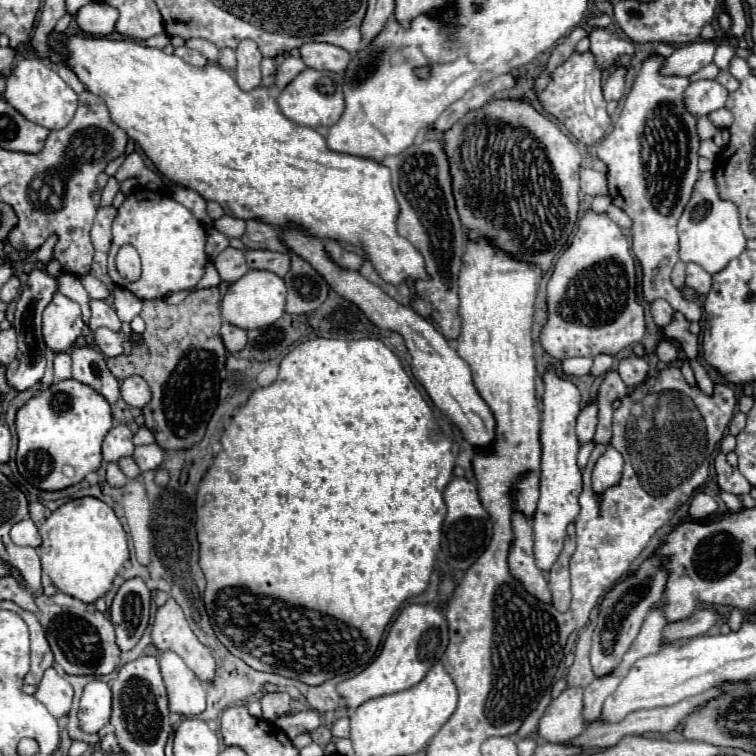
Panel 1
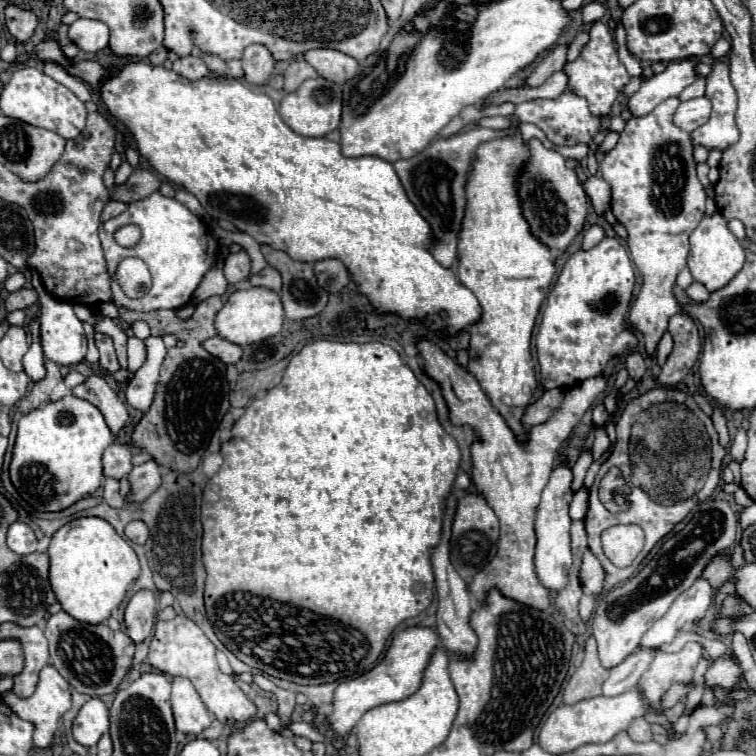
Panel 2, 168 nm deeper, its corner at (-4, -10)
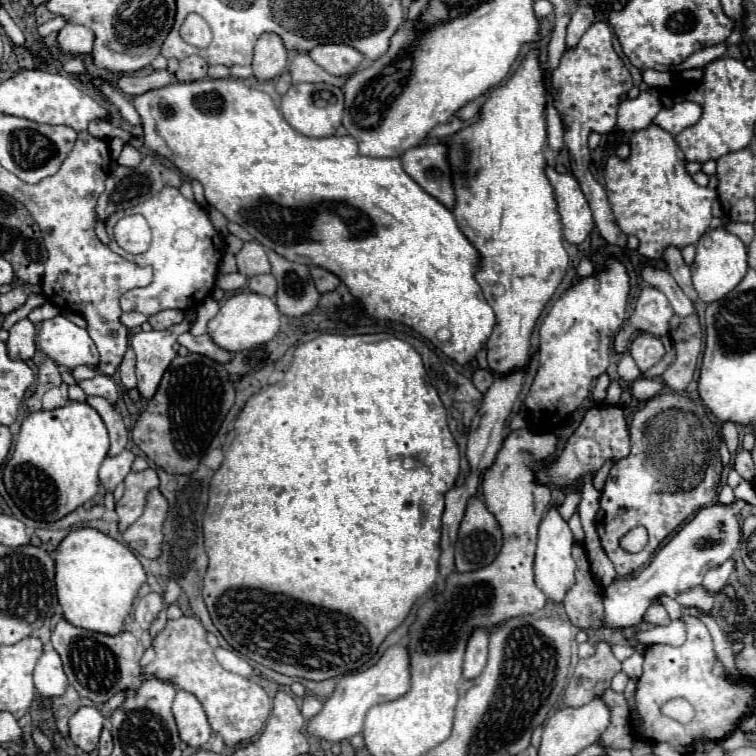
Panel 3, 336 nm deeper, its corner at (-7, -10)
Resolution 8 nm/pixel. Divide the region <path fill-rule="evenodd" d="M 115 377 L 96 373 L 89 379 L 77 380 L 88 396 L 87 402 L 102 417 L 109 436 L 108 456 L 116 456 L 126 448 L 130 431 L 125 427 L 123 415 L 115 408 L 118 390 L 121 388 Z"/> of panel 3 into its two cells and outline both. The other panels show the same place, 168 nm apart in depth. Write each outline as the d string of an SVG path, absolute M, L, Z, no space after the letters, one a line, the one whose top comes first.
M96 373L89 379L77 380L78 385L87 396L100 396L108 400L112 406L117 404L118 390L121 388L115 377Z
M88 396L87 402L98 412L104 425L106 425L110 445L108 456L119 455L126 448L130 438L130 431L127 430L122 420L122 413L119 413L115 406L112 406L104 397Z

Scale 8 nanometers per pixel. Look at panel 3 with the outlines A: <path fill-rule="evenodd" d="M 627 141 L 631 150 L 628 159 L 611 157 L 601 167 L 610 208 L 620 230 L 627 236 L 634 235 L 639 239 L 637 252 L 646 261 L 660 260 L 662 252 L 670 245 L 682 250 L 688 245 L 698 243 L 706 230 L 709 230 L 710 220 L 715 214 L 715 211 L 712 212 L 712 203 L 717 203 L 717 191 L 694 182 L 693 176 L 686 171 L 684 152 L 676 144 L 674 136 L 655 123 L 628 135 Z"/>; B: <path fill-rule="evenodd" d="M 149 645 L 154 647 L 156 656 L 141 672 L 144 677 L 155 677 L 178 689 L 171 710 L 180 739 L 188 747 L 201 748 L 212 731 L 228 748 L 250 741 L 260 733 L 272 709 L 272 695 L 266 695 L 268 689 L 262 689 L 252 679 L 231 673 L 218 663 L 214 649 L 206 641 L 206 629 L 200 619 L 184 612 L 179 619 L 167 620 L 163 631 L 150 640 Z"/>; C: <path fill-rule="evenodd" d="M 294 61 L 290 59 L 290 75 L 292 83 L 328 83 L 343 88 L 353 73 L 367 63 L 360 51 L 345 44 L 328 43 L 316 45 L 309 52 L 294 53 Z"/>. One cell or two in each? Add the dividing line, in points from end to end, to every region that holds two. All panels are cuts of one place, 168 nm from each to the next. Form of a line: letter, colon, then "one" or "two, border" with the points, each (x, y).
A: one
B: two, border (178, 689), (187, 690), (197, 699), (212, 730)
C: two, border (309, 52), (309, 56), (317, 64), (332, 74), (348, 76)

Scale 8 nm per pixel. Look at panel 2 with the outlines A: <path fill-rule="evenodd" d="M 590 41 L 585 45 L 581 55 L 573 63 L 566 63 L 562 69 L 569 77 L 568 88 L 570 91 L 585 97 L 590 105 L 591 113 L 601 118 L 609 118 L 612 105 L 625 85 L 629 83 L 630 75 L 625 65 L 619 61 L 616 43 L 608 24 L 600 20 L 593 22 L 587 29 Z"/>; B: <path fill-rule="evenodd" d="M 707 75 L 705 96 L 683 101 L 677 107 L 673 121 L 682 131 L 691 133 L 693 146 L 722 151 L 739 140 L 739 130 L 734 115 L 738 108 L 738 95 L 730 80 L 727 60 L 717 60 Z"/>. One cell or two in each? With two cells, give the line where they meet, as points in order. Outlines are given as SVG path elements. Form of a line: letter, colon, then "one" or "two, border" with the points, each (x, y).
A: one
B: two, border (705, 95), (711, 104), (708, 119), (690, 132)

